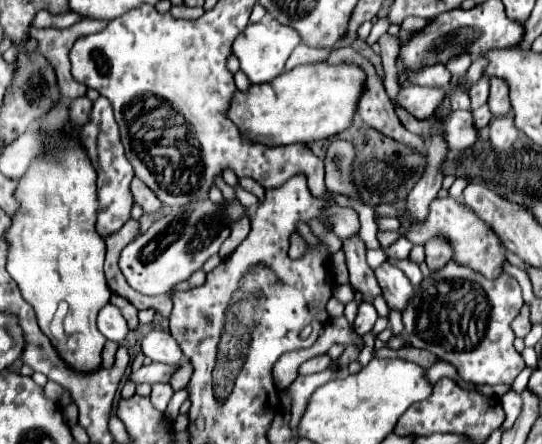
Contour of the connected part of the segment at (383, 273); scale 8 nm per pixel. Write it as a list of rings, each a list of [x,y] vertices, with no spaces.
[[[383,263],[379,269],[375,269],[379,287],[383,289],[383,297],[391,311],[405,311],[411,297],[413,297],[413,285],[409,279],[399,271],[397,267]]]

